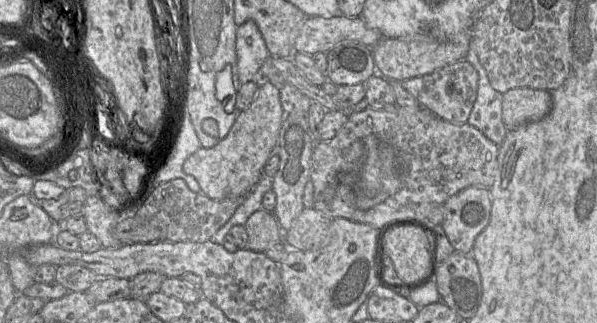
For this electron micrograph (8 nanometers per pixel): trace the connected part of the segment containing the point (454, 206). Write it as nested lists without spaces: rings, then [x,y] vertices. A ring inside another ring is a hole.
[[[469,186],[447,199],[444,207],[443,232],[455,252],[471,254],[476,237],[490,220],[489,189]]]

